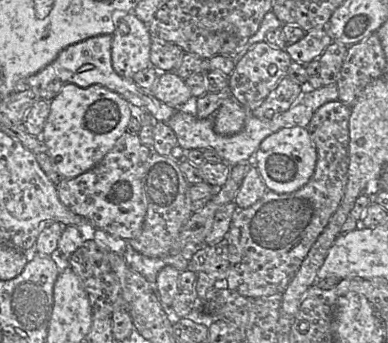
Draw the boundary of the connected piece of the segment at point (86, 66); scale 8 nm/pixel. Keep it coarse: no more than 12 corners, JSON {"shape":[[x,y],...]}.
{"shape":[[112,35],[69,45],[19,80],[51,101],[65,84],[98,84],[168,121],[177,108],[158,100],[111,63]]}

